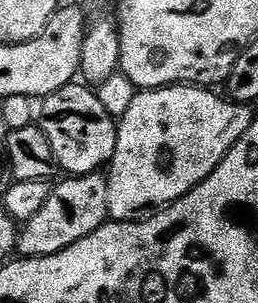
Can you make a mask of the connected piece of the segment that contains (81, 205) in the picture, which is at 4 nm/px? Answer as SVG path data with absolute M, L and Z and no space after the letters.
M105 174L75 175L63 180L63 183L53 184L48 201L44 201L44 209L40 209L40 213L19 230L16 248L19 256L35 259L60 253L107 222L108 185Z

